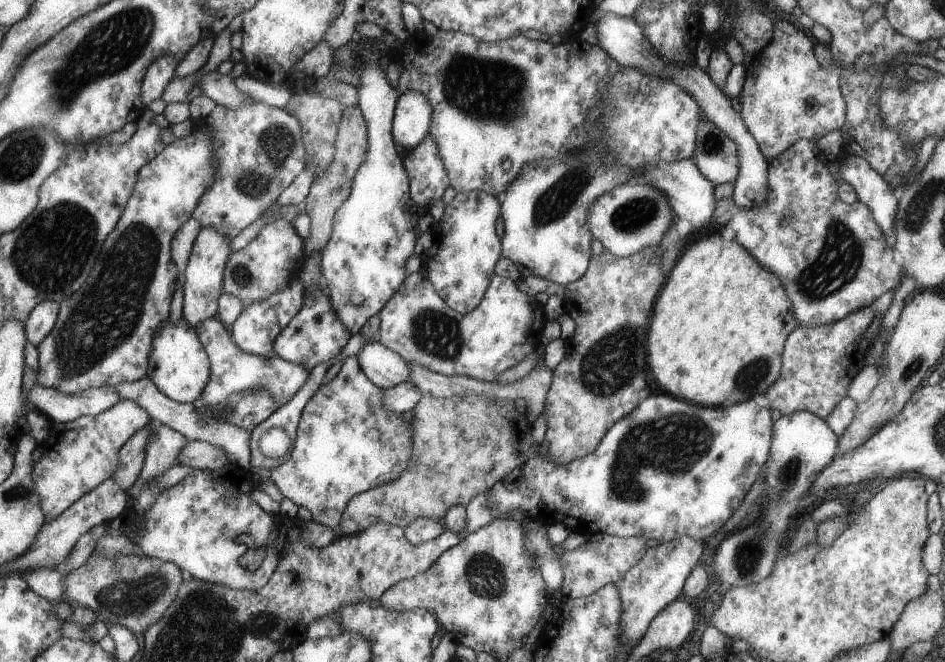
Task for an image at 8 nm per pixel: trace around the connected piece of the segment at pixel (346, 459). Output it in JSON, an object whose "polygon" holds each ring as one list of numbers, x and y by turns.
{"polygon":[[357,355,349,356,338,374,323,384,304,407,290,458,270,471,270,478,279,488,283,498,289,498,296,506,308,508,313,521,330,527,336,539,344,535,341,518,350,500,360,492,400,478,412,457,412,421,404,420,400,413,385,407,385,390,370,382,361,370]]}

